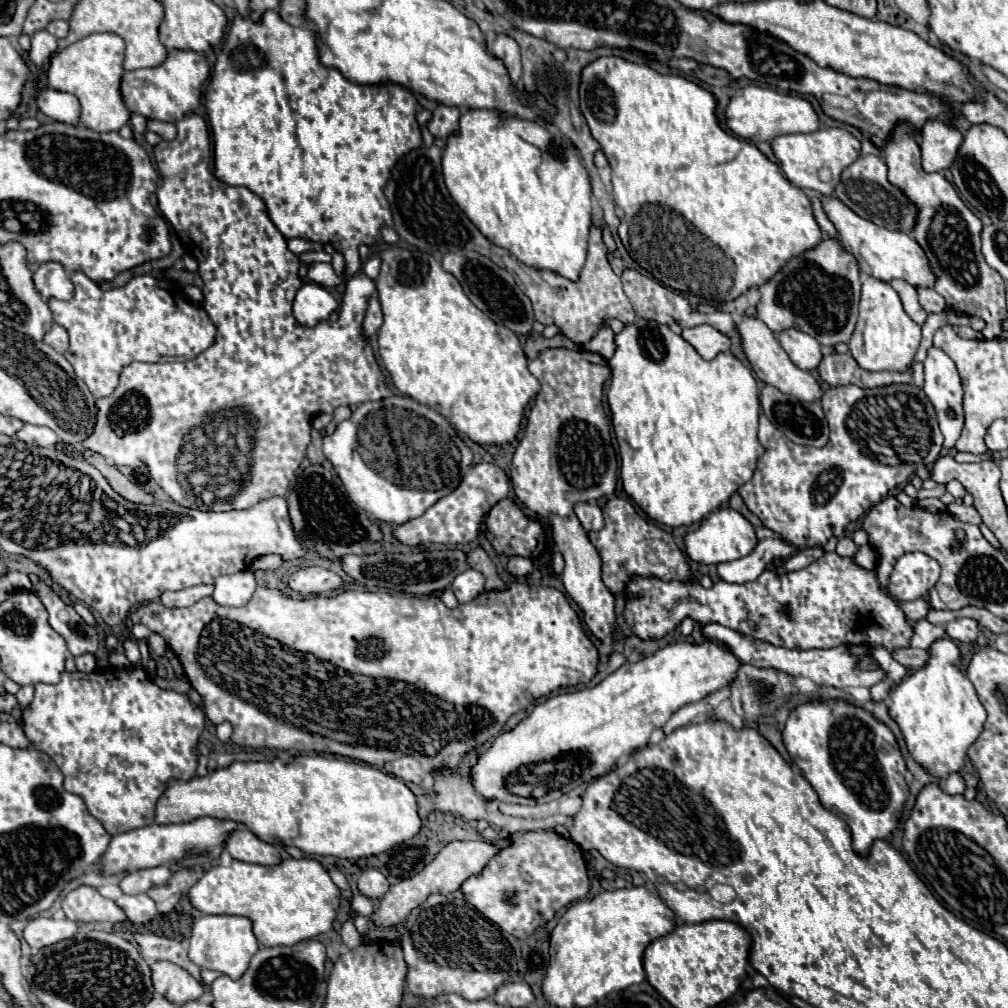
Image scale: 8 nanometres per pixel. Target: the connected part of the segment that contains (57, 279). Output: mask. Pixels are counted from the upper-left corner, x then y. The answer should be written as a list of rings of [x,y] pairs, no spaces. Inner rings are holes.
[[[46,262],[34,272],[34,284],[42,298],[72,300],[72,280],[60,262]]]

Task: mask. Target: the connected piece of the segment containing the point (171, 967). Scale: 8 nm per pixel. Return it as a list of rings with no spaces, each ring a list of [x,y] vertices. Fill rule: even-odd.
[[[152,962],[152,986],[172,1004],[184,1004],[190,1000],[198,1000],[204,994],[204,986],[192,978],[186,970],[172,962]]]

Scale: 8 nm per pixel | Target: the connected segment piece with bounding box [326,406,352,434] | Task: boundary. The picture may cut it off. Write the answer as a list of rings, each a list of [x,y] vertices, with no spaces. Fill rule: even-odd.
[[[340,406],[340,408],[336,408],[336,410],[334,410],[334,420],[326,426],[326,434],[330,434],[342,420],[348,420],[350,414],[352,414],[352,412],[350,412],[348,406]]]

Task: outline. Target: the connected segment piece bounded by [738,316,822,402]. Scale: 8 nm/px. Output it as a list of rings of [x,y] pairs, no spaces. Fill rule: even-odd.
[[[744,316],[742,322],[738,324],[738,332],[740,332],[740,338],[742,338],[742,348],[744,348],[744,352],[750,360],[756,376],[762,382],[776,386],[780,392],[794,396],[794,398],[800,398],[802,402],[820,402],[820,394],[822,394],[820,384],[814,380],[814,376],[810,372],[804,372],[804,370],[800,370],[798,366],[792,364],[792,360],[782,350],[782,346],[774,338],[772,330],[768,330],[768,326],[764,326],[764,322],[760,322],[758,318]]]

